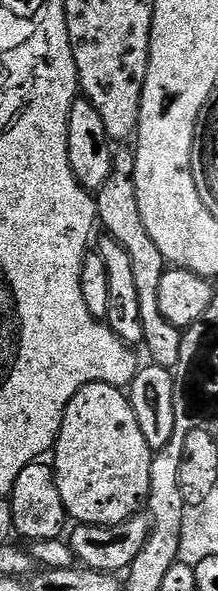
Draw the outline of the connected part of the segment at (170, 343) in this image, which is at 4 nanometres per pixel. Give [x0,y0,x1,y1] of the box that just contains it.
[95,149,184,371]

